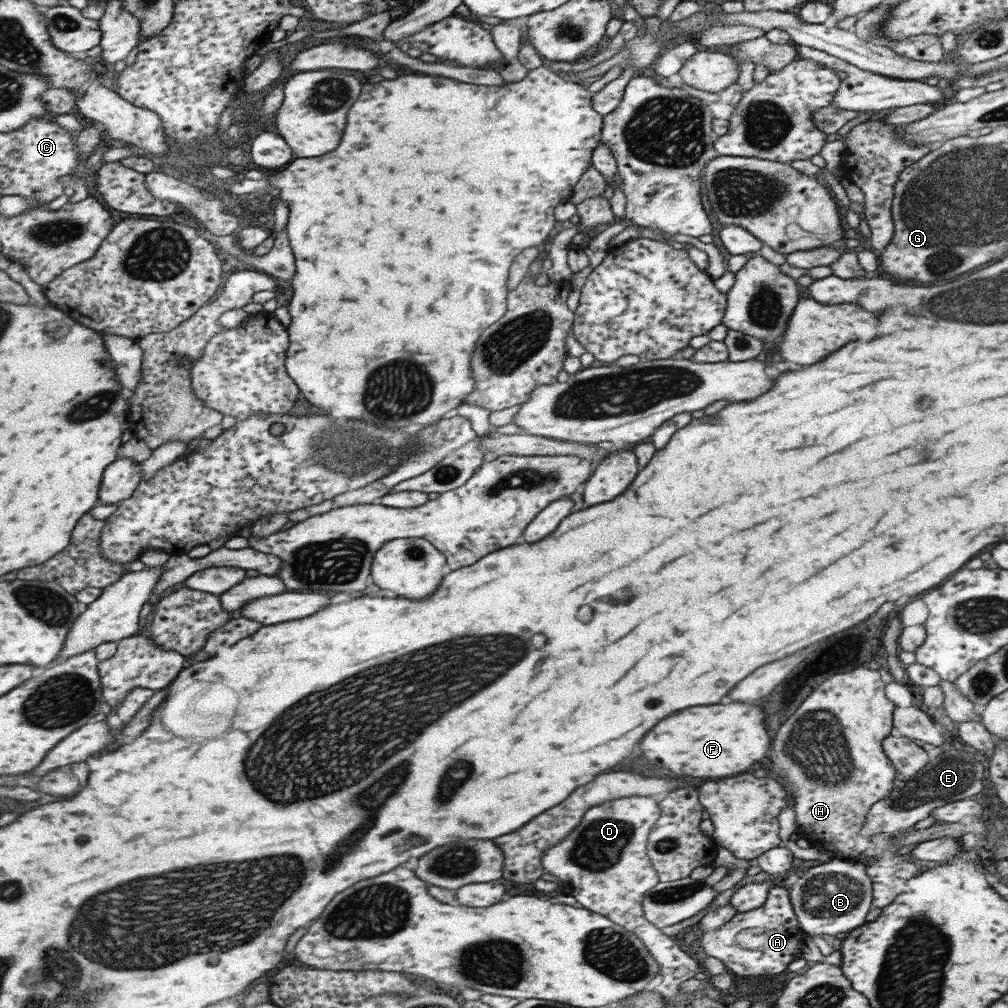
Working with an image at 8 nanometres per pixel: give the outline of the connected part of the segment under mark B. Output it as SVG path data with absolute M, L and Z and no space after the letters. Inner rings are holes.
M837 857L807 866L806 873L791 884L788 895L798 927L811 938L849 933L866 922L865 917L872 907L871 879L864 864Z

